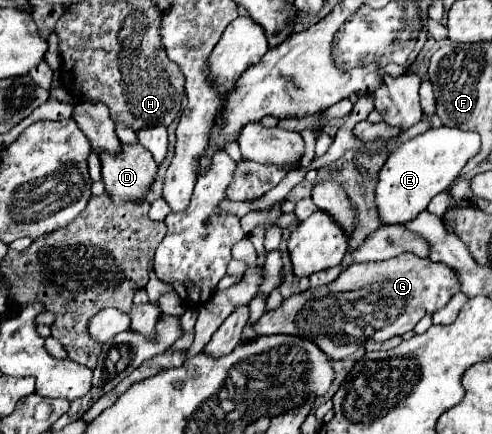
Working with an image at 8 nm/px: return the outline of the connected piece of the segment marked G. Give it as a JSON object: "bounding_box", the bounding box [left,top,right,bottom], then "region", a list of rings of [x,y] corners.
{"bounding_box":[255,253,459,361],"region":[[[403,253],[389,261],[345,267],[333,283],[317,289],[307,289],[305,293],[285,299],[279,309],[265,311],[265,315],[255,323],[255,331],[259,335],[285,333],[311,339],[331,361],[337,361],[353,355],[367,341],[387,341],[395,335],[413,331],[413,327],[423,315],[435,313],[439,307],[445,307],[447,301],[457,291],[459,291],[459,279],[451,267],[445,267],[443,263],[433,263],[431,259],[421,259],[413,253]]]}

